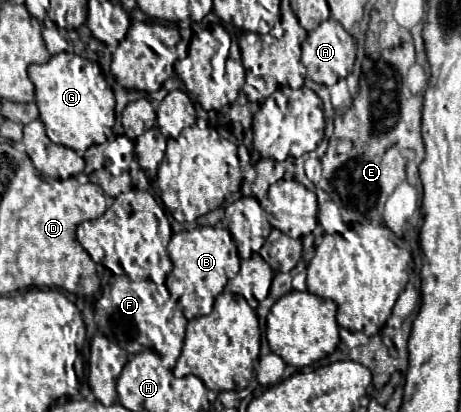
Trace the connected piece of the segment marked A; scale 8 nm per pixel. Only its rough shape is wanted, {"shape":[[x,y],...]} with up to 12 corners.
{"shape":[[335,19],[303,41],[306,78],[335,85],[353,71],[355,39]]}

